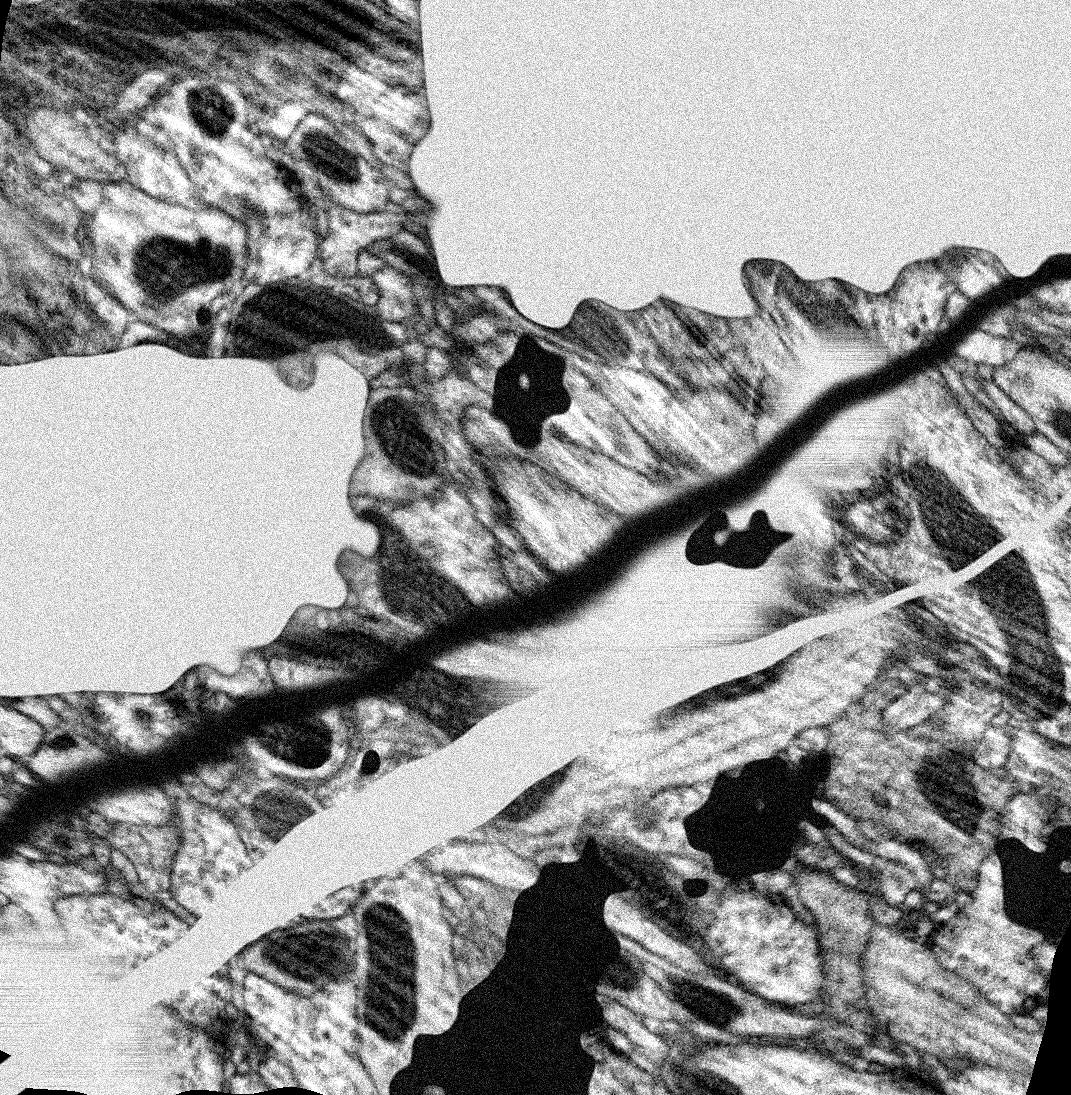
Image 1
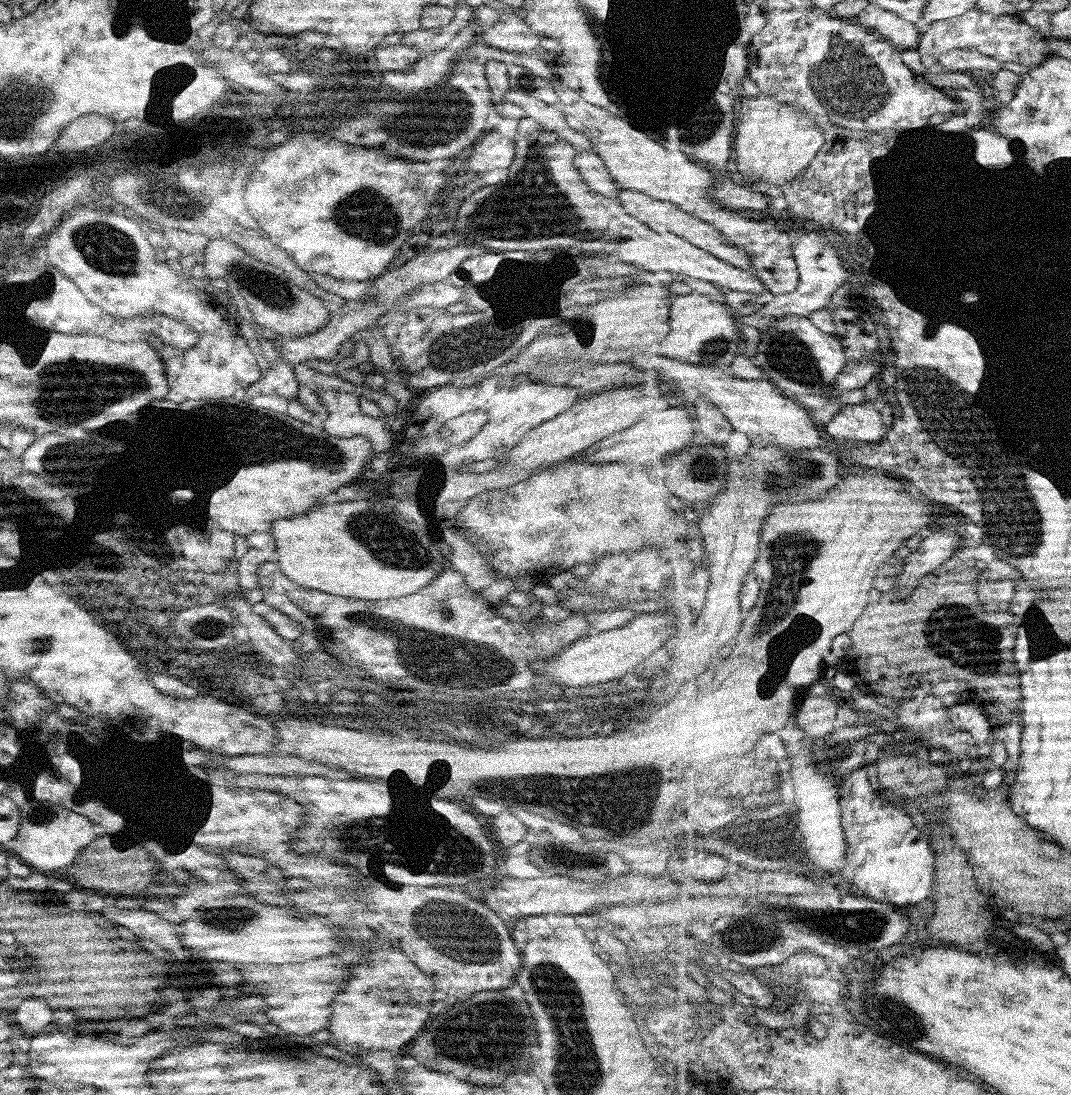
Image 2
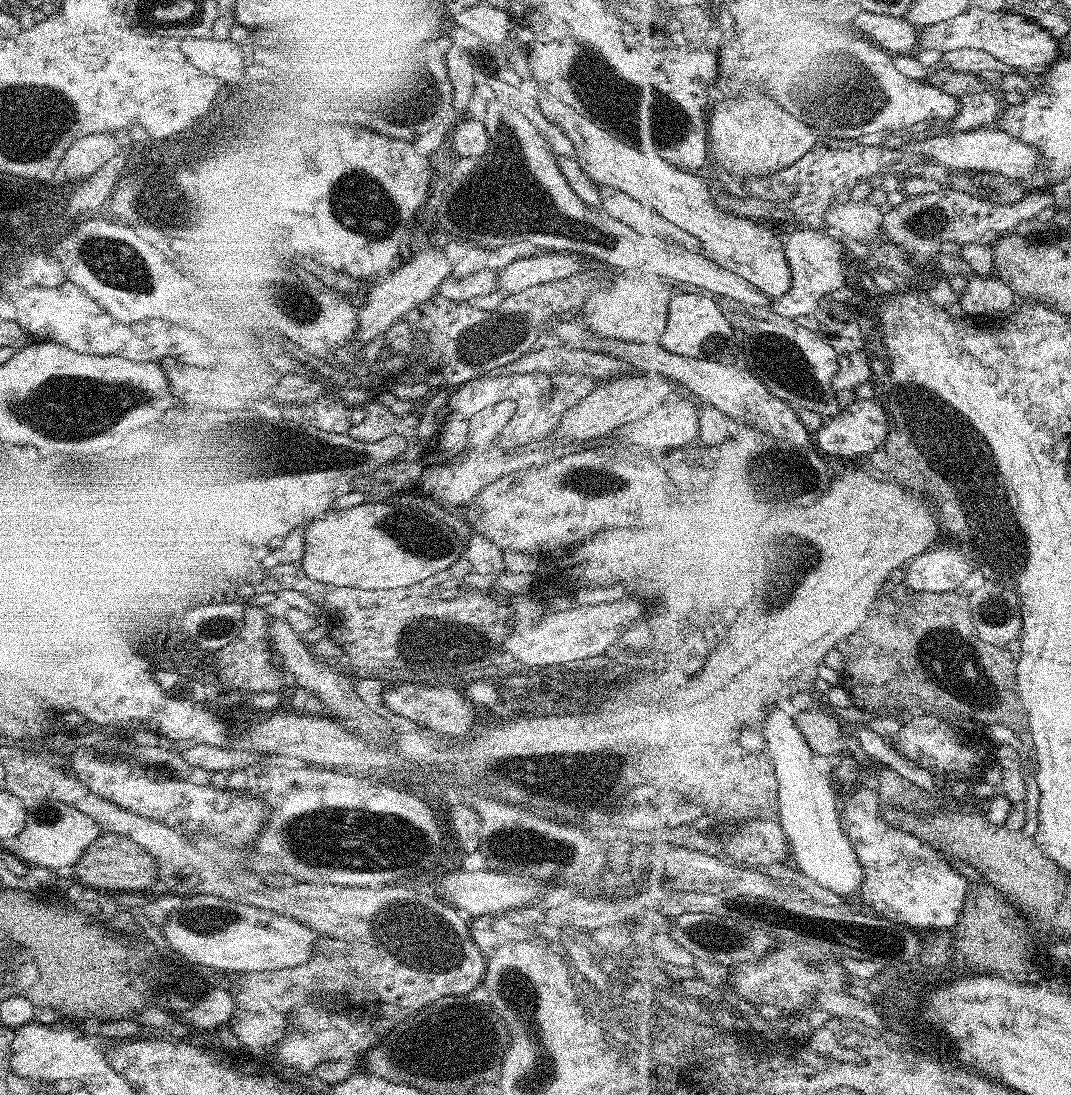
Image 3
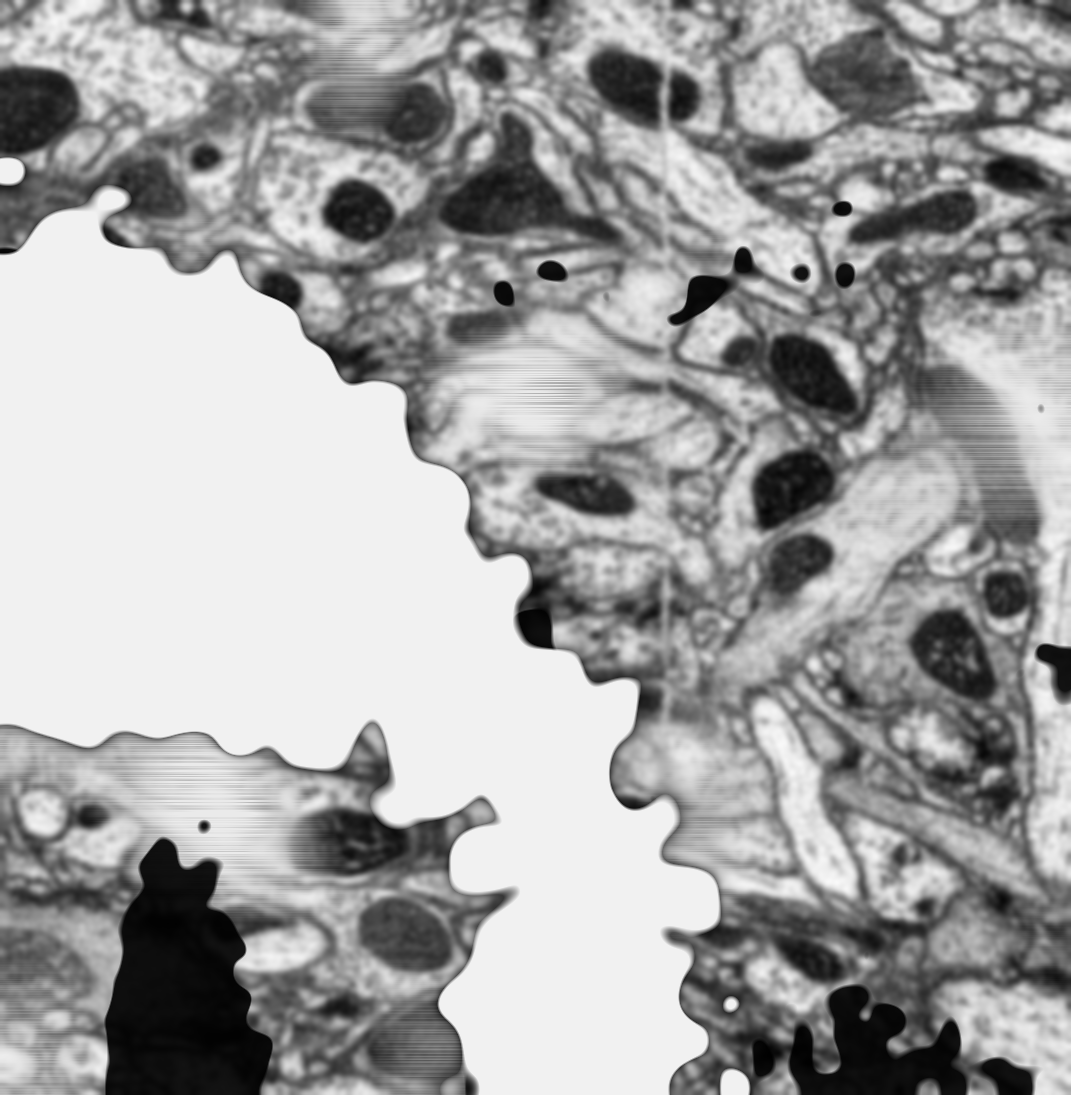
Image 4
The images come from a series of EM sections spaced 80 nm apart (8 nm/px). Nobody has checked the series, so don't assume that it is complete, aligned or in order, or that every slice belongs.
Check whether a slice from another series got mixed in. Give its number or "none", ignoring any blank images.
none

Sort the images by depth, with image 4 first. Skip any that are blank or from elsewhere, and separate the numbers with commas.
4, 3, 2, 1

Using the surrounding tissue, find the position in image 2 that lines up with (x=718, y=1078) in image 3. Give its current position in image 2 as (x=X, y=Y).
(x=742, y=1079)

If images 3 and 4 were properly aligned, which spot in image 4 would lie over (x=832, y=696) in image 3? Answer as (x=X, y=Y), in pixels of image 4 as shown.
(x=827, y=694)

